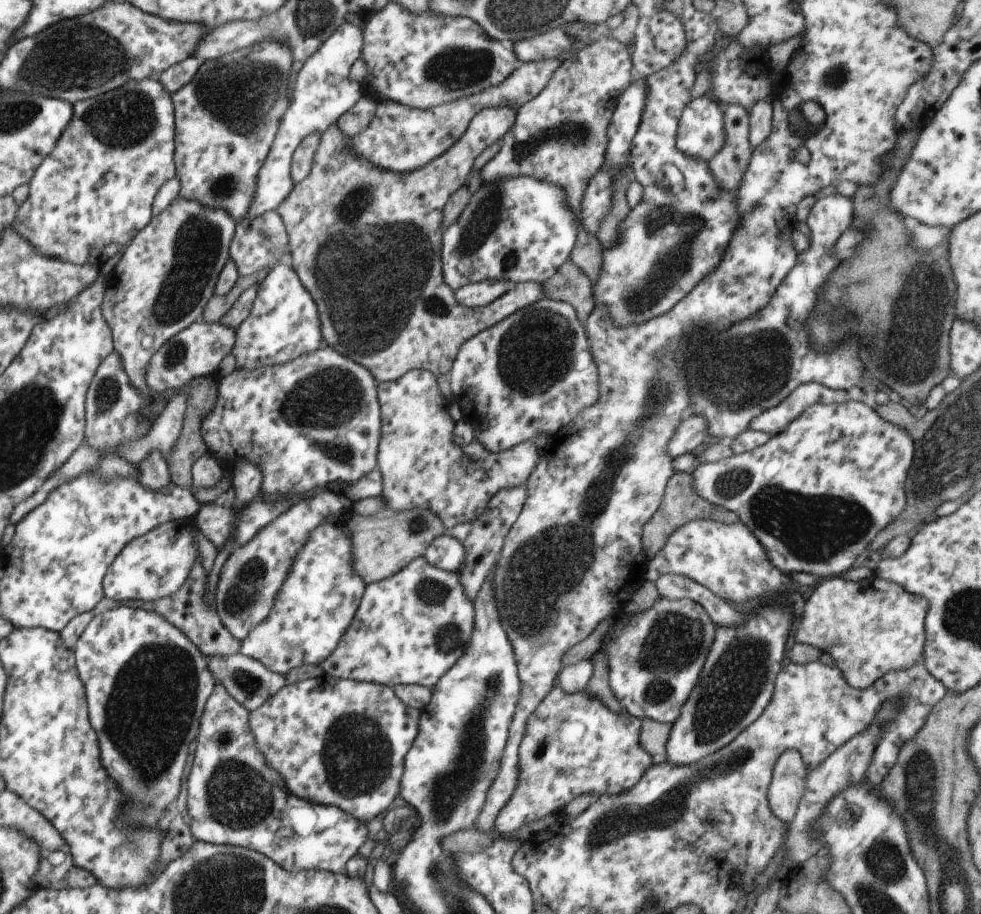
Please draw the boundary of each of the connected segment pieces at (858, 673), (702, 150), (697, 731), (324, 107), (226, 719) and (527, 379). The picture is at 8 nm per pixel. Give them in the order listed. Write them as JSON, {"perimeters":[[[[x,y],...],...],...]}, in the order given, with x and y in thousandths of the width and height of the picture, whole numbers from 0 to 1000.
{"perimeters":[[[[883,627],[871,636],[846,630],[822,649],[818,683],[810,700],[843,713],[862,746],[872,754],[889,751],[907,734],[923,734],[935,726],[943,712],[944,654],[927,649],[911,636]]],[[[724,103],[705,107],[692,126],[691,164],[723,179],[739,156],[737,124]]],[[[779,662],[757,674],[758,681],[749,686],[729,685],[729,697],[721,722],[716,728],[713,744],[705,754],[701,766],[696,770],[692,784],[684,793],[679,811],[679,829],[684,837],[703,837],[729,824],[745,813],[752,803],[762,796],[779,779],[786,767],[792,737],[795,735],[803,691],[809,674],[803,664]]],[[[352,25],[312,65],[304,80],[298,113],[287,128],[276,163],[265,183],[263,210],[251,239],[258,240],[282,230],[301,202],[297,196],[297,177],[304,159],[318,146],[328,147],[371,104],[369,94],[358,89],[359,71],[366,65],[370,51],[370,31],[366,26]]],[[[222,749],[219,757],[216,758],[214,766],[211,768],[211,775],[207,781],[207,790],[204,793],[204,803],[200,811],[200,822],[198,823],[198,832],[196,832],[196,840],[192,849],[192,869],[191,883],[192,891],[195,895],[195,911],[199,919],[210,920],[221,925],[236,925],[242,927],[251,927],[252,929],[267,933],[269,937],[276,939],[283,947],[297,955],[315,952],[333,952],[336,954],[351,953],[352,945],[361,935],[365,934],[367,927],[374,920],[374,906],[365,896],[358,891],[347,886],[341,882],[327,881],[326,879],[315,879],[312,874],[304,873],[302,870],[296,869],[291,862],[288,851],[277,842],[270,833],[268,824],[263,818],[263,810],[259,805],[259,800],[255,795],[255,778],[245,770],[239,761],[230,755],[227,749]]],[[[557,326],[528,338],[473,373],[457,412],[464,428],[463,438],[467,442],[475,439],[475,449],[485,451],[474,458],[482,466],[484,480],[505,496],[543,482],[548,476],[567,476],[611,435],[610,402],[587,338],[581,332]]]]}

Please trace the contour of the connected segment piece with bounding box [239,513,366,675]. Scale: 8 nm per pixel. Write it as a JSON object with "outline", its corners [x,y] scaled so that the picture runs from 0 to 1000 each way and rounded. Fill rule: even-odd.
{"outline":[[[352,561],[345,568],[335,568],[315,583],[315,590],[301,608],[294,630],[281,651],[275,672],[261,685],[255,696],[246,700],[245,714],[266,724],[273,733],[284,739],[292,739],[298,731],[309,726],[326,728],[338,716],[361,676],[373,646],[370,632],[360,623],[358,582],[353,581],[349,573],[349,567],[355,562]]]}

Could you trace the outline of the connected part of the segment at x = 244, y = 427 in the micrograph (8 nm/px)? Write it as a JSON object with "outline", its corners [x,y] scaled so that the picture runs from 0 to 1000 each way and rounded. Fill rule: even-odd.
{"outline":[[[334,376],[324,380],[320,385],[303,389],[300,394],[286,399],[271,400],[263,404],[248,404],[241,403],[235,409],[229,412],[224,412],[222,425],[222,438],[219,440],[219,446],[211,456],[207,457],[206,477],[211,488],[211,497],[216,498],[228,511],[228,514],[236,516],[245,505],[245,503],[256,504],[263,507],[268,527],[265,531],[264,540],[261,546],[268,544],[279,543],[279,540],[316,540],[324,534],[334,535],[336,530],[350,530],[351,535],[347,536],[347,540],[352,540],[354,535],[366,527],[369,522],[372,522],[376,516],[379,516],[384,511],[384,492],[388,478],[388,444],[384,434],[384,421],[382,414],[373,402],[367,400],[356,392],[351,392],[340,380]]]}

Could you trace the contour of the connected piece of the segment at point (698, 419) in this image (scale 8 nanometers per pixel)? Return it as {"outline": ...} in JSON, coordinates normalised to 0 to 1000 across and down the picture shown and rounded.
{"outline":[[[701,452],[680,488],[684,500],[689,501],[694,497],[705,495],[709,488],[714,488],[720,481],[722,476],[722,458],[718,454]]]}

